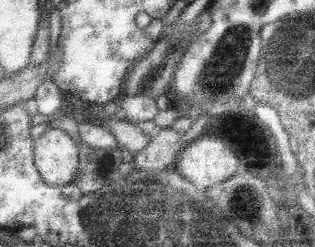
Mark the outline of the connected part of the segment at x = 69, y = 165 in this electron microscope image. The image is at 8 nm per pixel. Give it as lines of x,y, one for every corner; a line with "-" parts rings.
48,128
36,143
34,160
42,178
56,188
73,184
79,175
80,150
71,135
59,128

